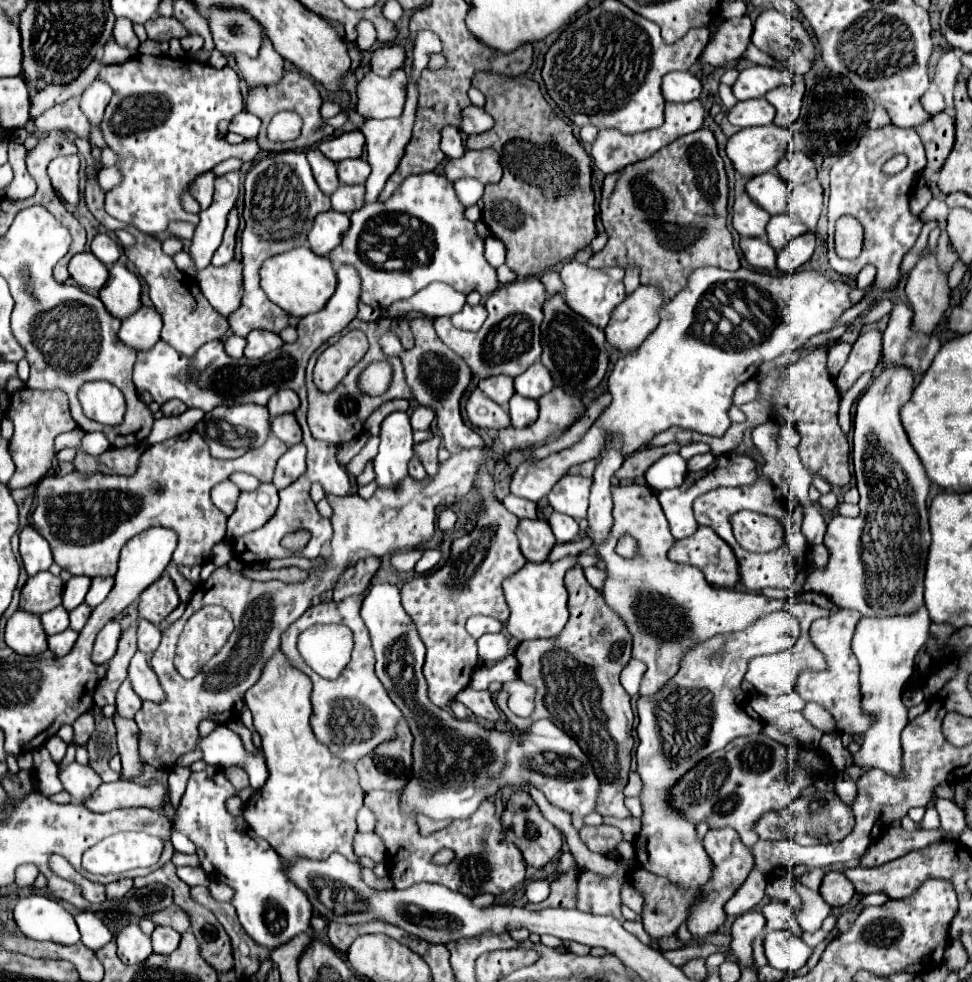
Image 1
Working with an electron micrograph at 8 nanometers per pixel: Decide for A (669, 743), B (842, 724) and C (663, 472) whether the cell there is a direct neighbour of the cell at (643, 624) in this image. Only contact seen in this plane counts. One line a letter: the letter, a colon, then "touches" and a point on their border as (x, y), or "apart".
A: touches (731, 632)
B: touches (815, 644)
C: touches (651, 487)

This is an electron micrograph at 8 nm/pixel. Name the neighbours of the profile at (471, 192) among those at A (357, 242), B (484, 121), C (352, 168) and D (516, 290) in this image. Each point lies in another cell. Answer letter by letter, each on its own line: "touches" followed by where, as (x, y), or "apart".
A: touches (457, 196)
B: apart
C: apart
D: apart

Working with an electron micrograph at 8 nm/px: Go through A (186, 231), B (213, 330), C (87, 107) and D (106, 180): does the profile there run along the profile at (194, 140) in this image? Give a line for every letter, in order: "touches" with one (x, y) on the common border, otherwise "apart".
A: touches (180, 220)
B: touches (140, 231)
C: touches (109, 100)
D: touches (121, 180)

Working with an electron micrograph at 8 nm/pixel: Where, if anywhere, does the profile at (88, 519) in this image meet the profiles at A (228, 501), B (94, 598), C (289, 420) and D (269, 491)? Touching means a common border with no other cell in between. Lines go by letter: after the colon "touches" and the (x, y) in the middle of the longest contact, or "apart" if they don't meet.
A: touches (213, 502)
B: touches (101, 576)
C: touches (279, 439)
D: touches (226, 527)

